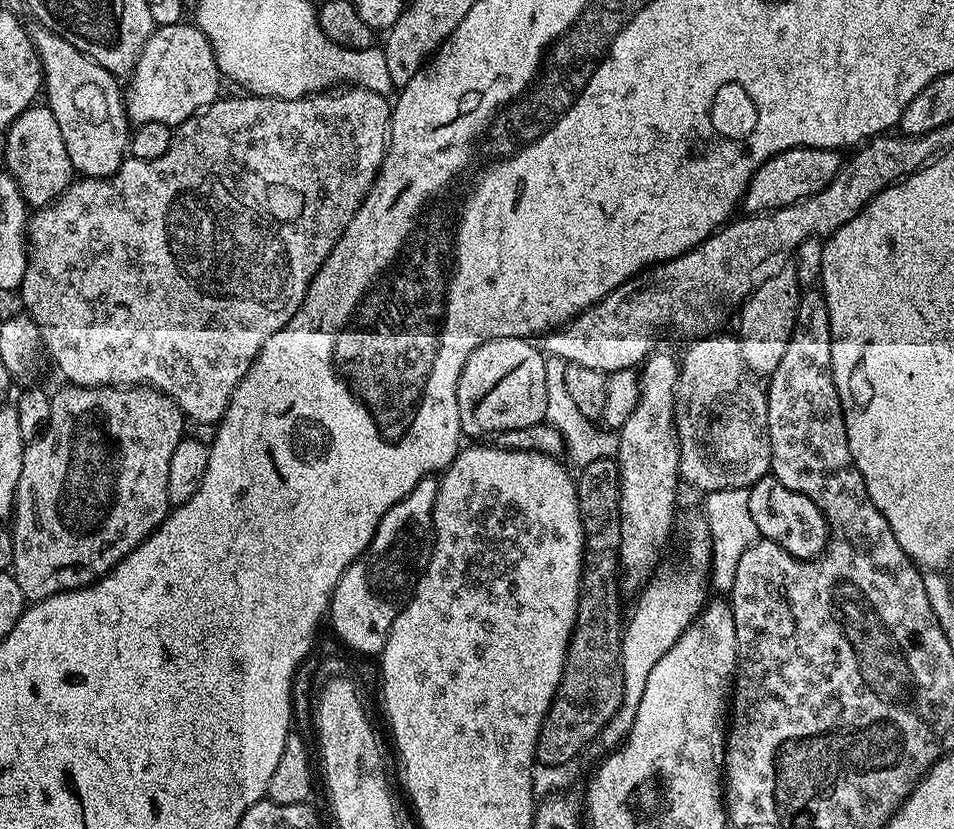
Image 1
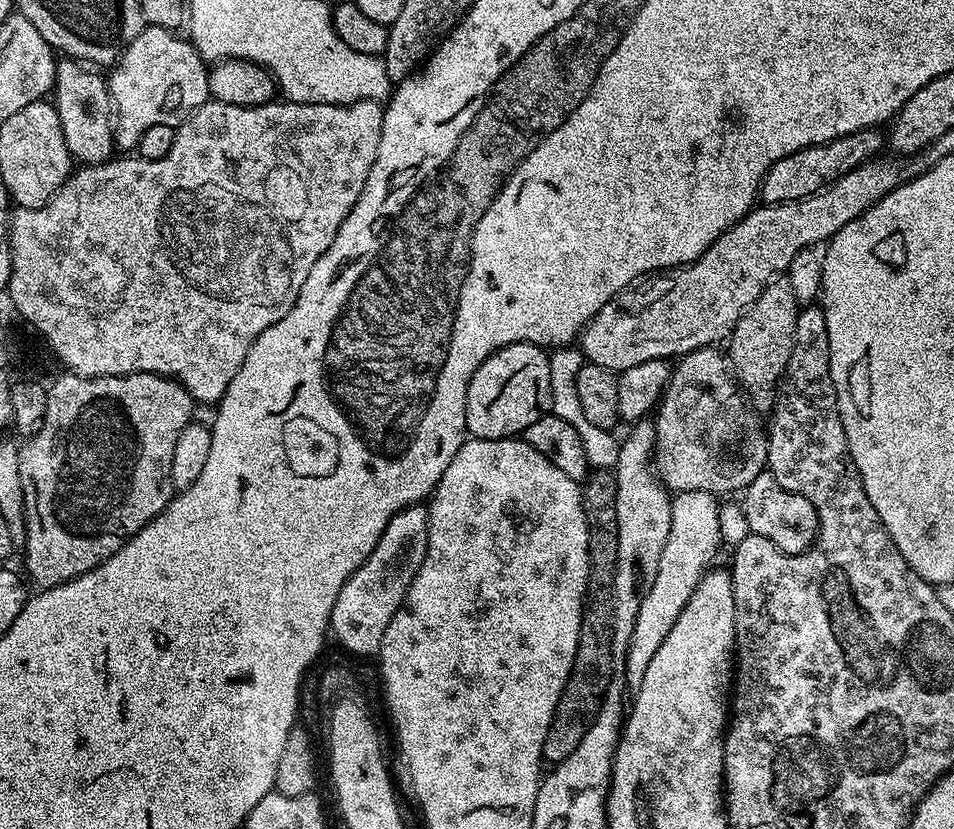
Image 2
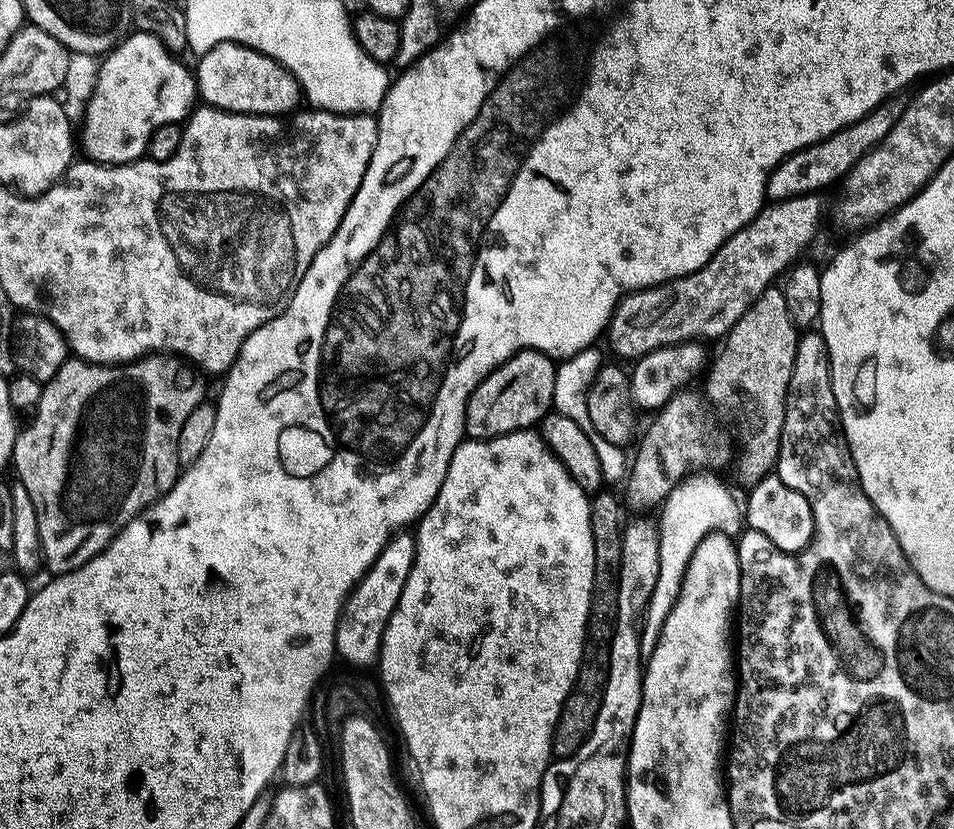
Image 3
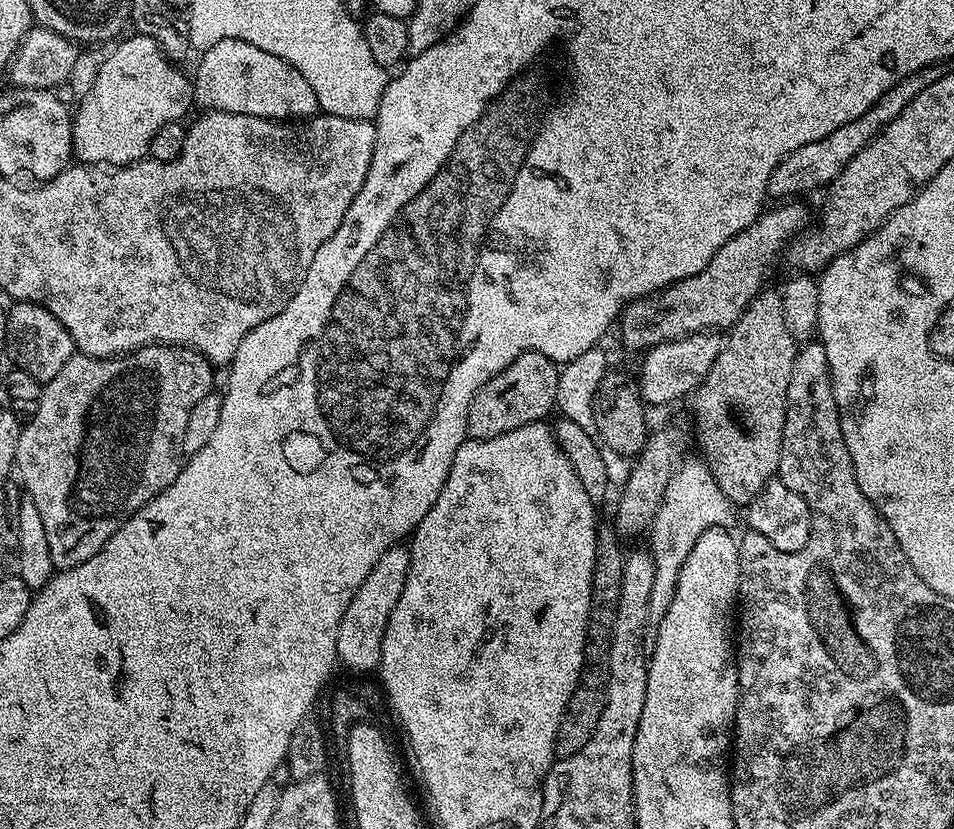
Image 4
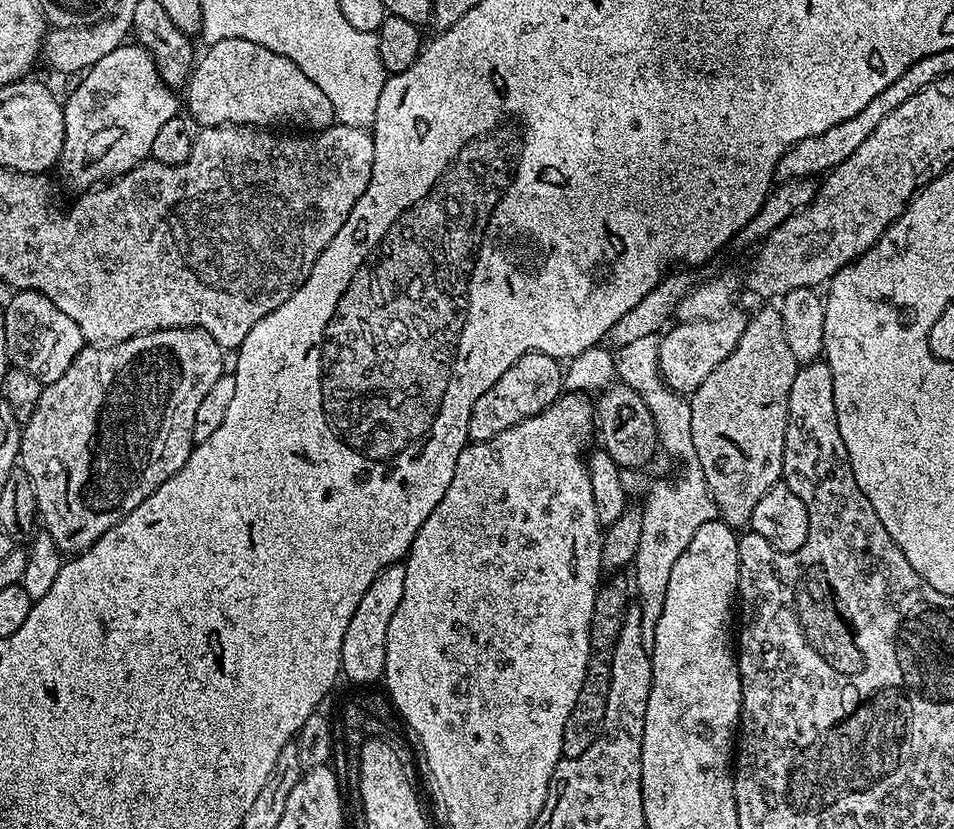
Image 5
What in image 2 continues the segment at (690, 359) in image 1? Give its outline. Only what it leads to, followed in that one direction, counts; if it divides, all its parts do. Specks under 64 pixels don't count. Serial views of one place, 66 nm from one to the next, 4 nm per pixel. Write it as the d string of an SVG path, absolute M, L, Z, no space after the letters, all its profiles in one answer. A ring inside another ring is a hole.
M719 347L696 348L679 357L677 364L680 365L672 368L672 379L654 414L656 475L665 488L676 494L686 491L743 493L750 482L754 482L754 478L765 471L768 463L768 433L765 425L760 425L761 417L750 407L725 353Z

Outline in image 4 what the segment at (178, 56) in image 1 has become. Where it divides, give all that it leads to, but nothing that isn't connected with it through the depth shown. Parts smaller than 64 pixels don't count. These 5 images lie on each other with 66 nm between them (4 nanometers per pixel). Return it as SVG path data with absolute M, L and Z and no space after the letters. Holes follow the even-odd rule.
M132 34L129 40L123 40L101 62L88 93L74 108L72 151L84 166L123 166L145 159L150 138L154 138L166 122L180 120L188 103L191 105L194 100L189 77L187 80L176 69L179 67L149 36Z

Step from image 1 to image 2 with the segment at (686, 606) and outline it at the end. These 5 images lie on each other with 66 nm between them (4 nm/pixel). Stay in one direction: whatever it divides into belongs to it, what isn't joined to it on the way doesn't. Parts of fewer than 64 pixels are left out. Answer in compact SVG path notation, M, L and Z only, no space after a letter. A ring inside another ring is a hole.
M708 491L680 492L673 497L670 535L666 540L665 549L662 550L661 561L658 562L654 586L640 603L631 646L624 659L624 677L629 689L640 688L646 669L650 666L650 659L654 658L658 647L673 629L674 622L685 608L685 602L713 563L711 560L718 546L721 547L723 543L720 526L721 505L717 500L719 499Z

